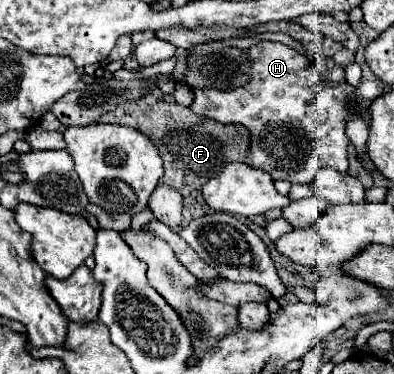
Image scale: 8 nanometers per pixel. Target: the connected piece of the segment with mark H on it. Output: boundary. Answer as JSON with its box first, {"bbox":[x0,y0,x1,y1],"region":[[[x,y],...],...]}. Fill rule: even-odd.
{"bbox":[190,40,362,184],"region":[[[260,40],[250,48],[248,56],[252,62],[252,74],[248,84],[232,90],[194,88],[194,102],[190,110],[198,116],[212,118],[222,124],[244,126],[250,132],[248,164],[268,172],[274,180],[288,180],[290,184],[310,184],[316,178],[318,170],[324,166],[346,172],[350,146],[350,140],[346,136],[346,122],[350,116],[362,116],[362,108],[356,102],[356,90],[346,82],[338,86],[328,86],[320,72],[314,70],[312,58],[306,52],[298,52],[280,42]]]}

